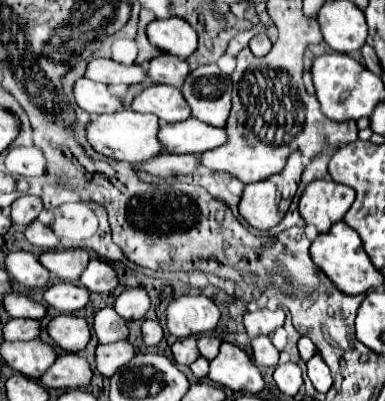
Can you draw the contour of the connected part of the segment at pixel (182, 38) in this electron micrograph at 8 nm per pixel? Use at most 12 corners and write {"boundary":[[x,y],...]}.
{"boundary":[[183,18],[147,26],[153,46],[179,58],[197,50],[197,32]]}

